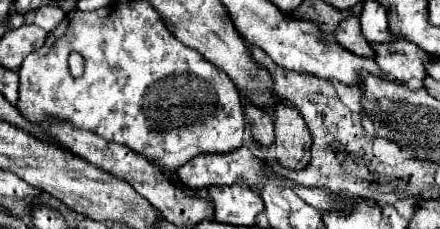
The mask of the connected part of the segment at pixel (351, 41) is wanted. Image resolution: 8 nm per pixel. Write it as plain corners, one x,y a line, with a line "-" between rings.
349,17
349,19
345,19
345,21
337,27
335,39
337,39
337,43
339,43
341,47
349,49
351,53
373,59
373,47
371,47
369,41
363,39
363,35
361,35
361,23
359,23
357,17

